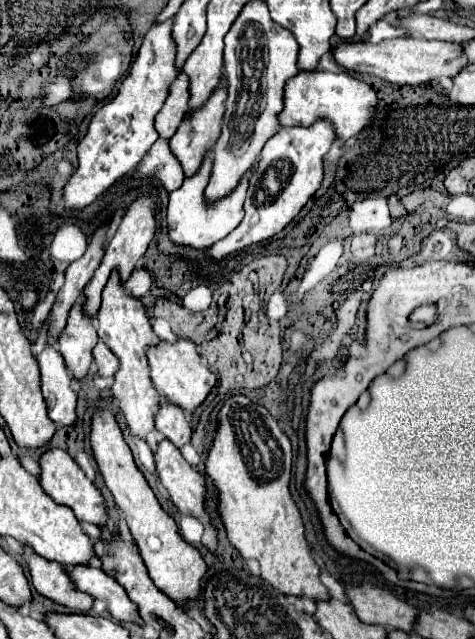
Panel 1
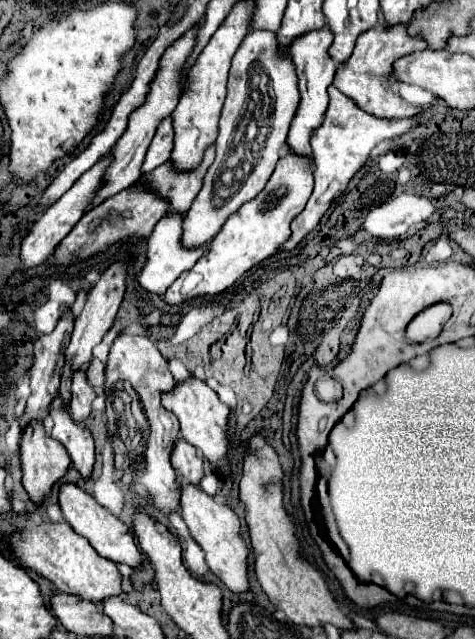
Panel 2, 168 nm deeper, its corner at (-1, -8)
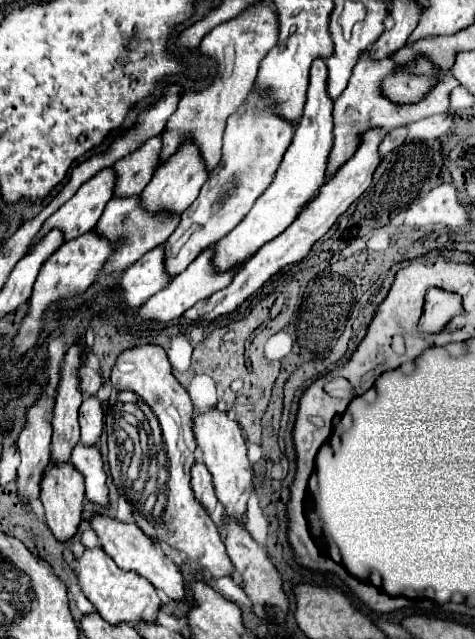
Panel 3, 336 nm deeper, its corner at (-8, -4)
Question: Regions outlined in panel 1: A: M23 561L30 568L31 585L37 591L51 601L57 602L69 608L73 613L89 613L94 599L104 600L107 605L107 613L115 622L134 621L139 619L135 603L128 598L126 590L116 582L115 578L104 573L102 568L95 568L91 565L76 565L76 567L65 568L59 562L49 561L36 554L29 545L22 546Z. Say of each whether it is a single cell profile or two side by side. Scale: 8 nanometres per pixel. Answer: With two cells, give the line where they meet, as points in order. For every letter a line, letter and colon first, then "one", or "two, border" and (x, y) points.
A: two, border (69, 570), (69, 578), (81, 590), (89, 593), (94, 598)

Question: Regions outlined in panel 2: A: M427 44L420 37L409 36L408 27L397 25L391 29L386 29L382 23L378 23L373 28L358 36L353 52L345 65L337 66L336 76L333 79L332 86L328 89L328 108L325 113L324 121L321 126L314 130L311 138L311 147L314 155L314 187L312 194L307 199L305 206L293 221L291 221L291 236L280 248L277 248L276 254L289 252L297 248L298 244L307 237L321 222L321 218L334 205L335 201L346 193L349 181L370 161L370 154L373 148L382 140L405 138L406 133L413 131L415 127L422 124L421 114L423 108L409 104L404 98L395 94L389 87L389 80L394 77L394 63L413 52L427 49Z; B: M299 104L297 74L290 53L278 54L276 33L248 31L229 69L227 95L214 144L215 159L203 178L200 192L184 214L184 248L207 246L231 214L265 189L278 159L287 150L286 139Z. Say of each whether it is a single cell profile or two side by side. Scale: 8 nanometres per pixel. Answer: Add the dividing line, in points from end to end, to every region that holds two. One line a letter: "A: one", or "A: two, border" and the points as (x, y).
A: two, border (332, 86), (334, 85), (356, 105), (376, 117), (386, 119), (418, 118)
B: one

